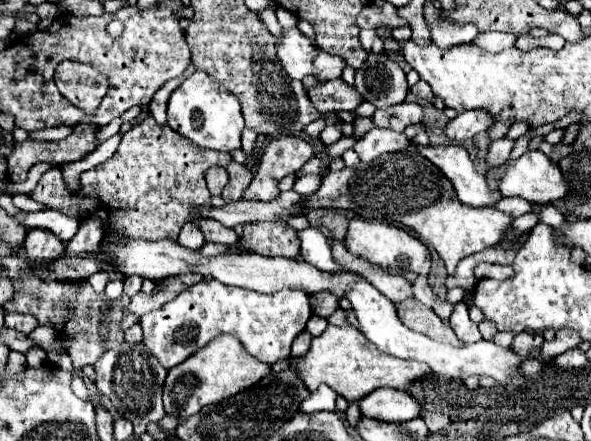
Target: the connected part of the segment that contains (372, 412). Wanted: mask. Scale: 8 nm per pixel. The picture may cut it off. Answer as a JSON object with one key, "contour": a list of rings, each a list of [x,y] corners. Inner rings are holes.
{"contour":[[[375,389],[359,401],[359,409],[363,417],[371,417],[387,423],[401,423],[417,417],[421,413],[421,405],[413,401],[405,391],[399,389]]]}

